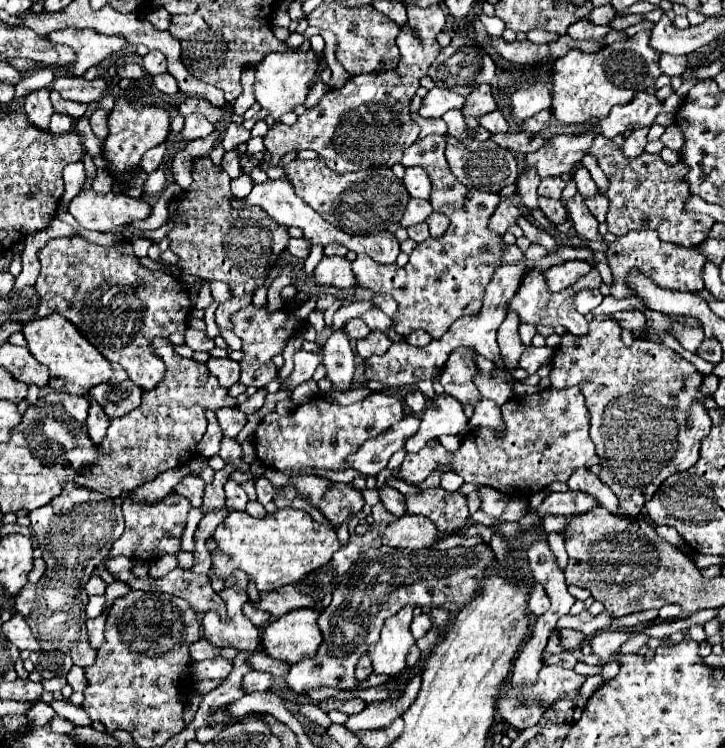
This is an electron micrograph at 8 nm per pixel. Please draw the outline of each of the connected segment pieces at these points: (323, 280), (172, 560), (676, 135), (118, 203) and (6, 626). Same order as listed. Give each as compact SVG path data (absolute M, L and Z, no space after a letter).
M324 256L314 270L314 280L318 286L334 288L350 288L356 284L350 262L344 256Z
M166 554L152 563L152 578L161 578L178 565L177 554Z
M670 124L670 126L666 128L666 132L662 134L660 140L664 142L666 148L672 148L672 150L682 150L682 144L684 144L682 130L680 130L676 124Z
M89 188L82 190L68 206L70 214L86 230L98 232L122 232L136 220L150 216L152 206L144 200L134 200L126 194L96 194Z
M14 614L8 622L4 622L2 632L18 650L40 650L40 642L34 638L22 614Z

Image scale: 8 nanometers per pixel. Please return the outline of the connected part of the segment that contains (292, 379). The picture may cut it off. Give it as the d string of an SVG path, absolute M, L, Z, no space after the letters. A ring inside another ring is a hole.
M298 350L294 354L294 370L290 372L290 376L282 382L282 388L286 388L288 392L292 392L298 384L306 382L312 378L316 366L320 364L318 354L314 352L306 352L306 350Z

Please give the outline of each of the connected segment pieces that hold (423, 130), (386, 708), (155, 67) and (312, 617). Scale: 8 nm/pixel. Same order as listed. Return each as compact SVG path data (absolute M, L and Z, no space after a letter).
M412 114L412 118L420 126L420 138L428 134L446 134L446 122L442 118L422 118L420 114Z
M416 676L406 686L406 692L404 692L402 698L398 698L398 700L378 700L378 702L366 704L366 708L362 712L352 714L344 722L344 728L348 732L360 732L360 730L376 730L376 728L390 726L414 702L414 698L420 690L420 684L422 684L422 678Z
M152 50L144 56L144 70L150 74L150 76L158 76L158 74L164 74L166 72L166 56L158 50Z
M314 608L290 610L264 630L266 654L288 664L314 658L320 642L322 632L318 628L318 610Z

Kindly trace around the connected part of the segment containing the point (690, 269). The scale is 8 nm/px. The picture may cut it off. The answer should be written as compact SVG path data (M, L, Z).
M640 230L640 232L630 232L628 236L618 238L616 242L608 244L605 253L608 265L614 274L614 286L610 287L612 296L616 298L626 298L632 296L632 290L626 290L626 276L632 268L640 268L646 276L650 276L656 284L668 290L688 290L688 292L700 292L704 290L702 282L702 268L706 264L704 256L696 252L696 248L680 248L676 244L662 242L656 232L652 230Z

